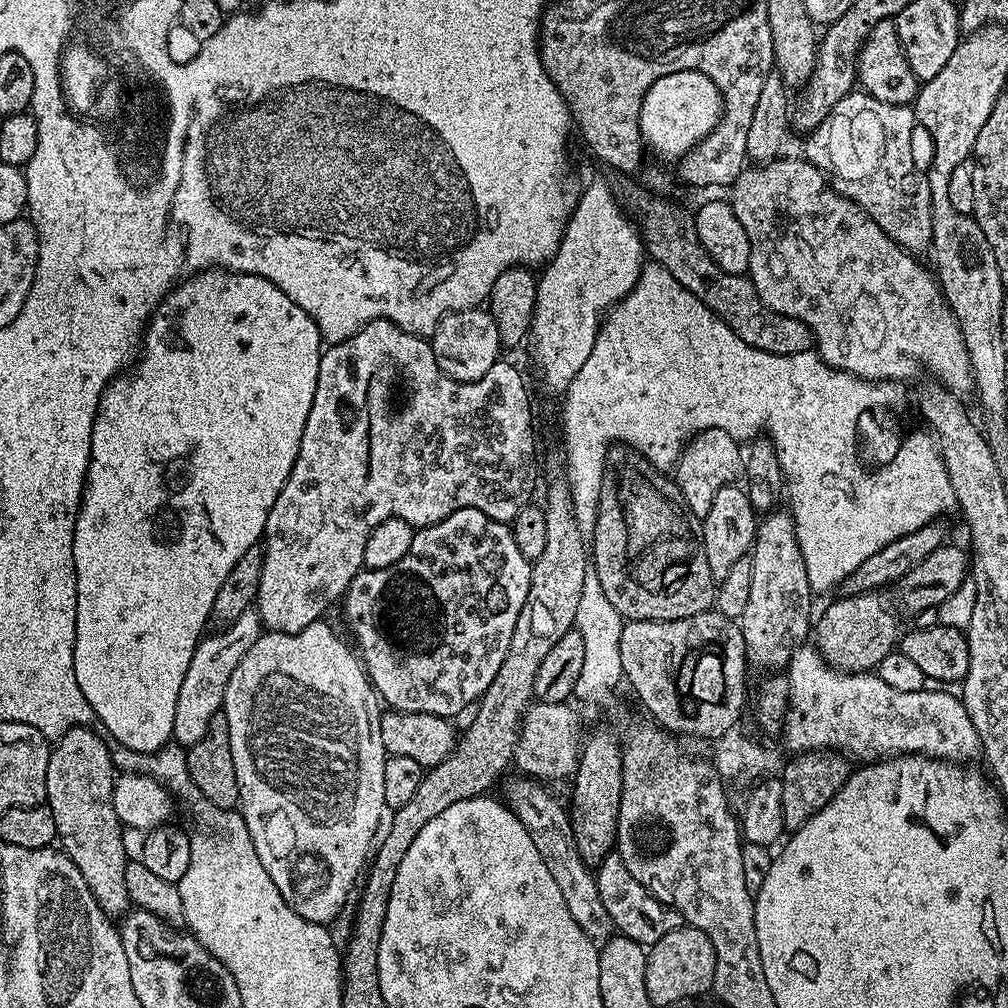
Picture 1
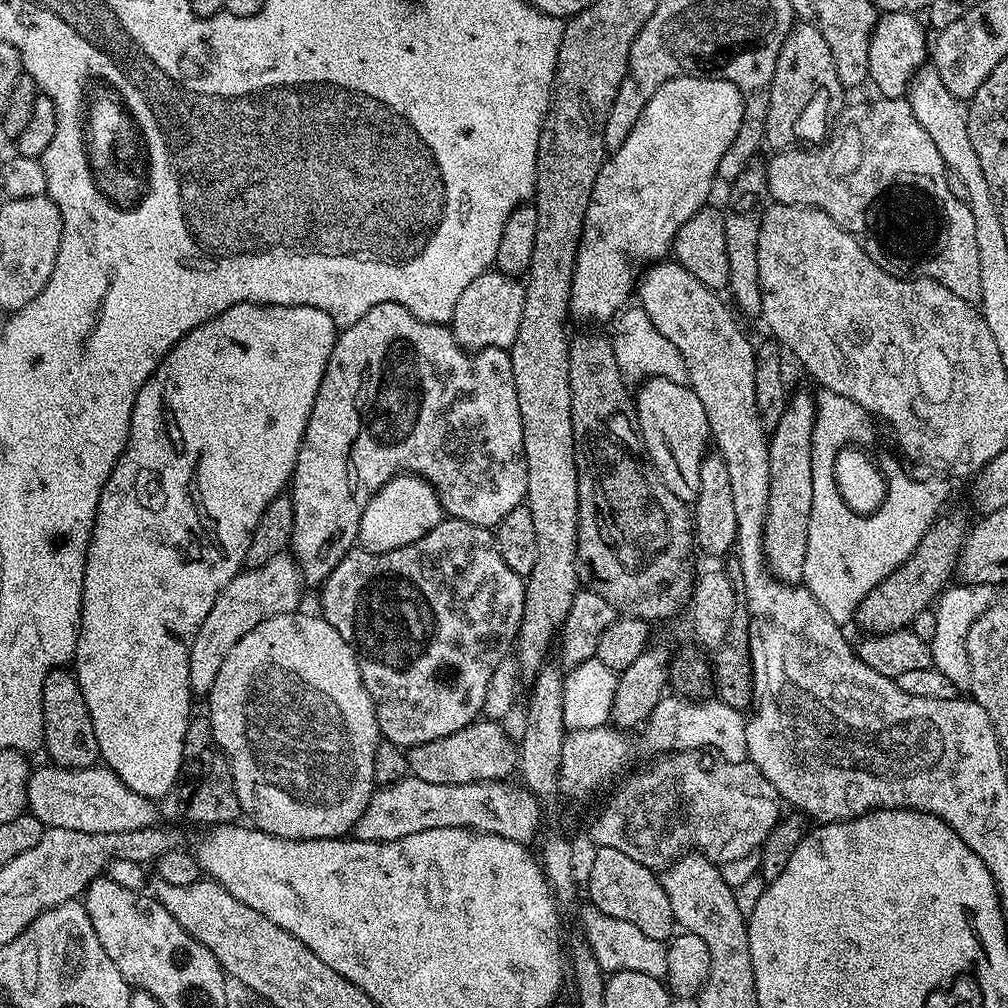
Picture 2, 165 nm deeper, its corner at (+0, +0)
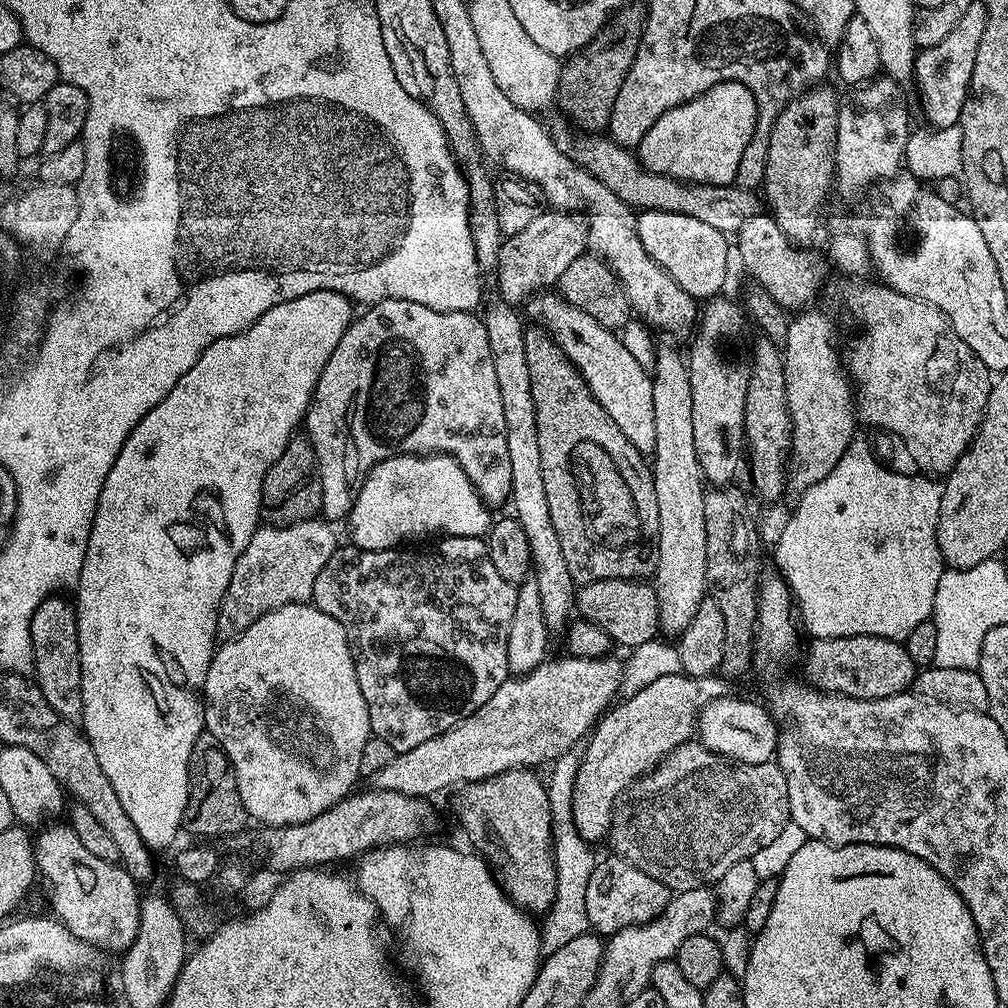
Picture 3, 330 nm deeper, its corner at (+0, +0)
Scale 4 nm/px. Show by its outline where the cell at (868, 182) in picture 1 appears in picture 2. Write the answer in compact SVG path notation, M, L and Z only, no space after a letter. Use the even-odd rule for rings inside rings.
M875 98L869 104L852 104L840 109L826 139L812 147L797 146L771 153L766 171L768 195L778 204L804 204L820 208L838 226L860 241L883 272L901 278L936 280L958 298L969 302L980 299L978 241L974 239L974 214L965 201L950 194L948 172L930 134L922 130L907 99Z

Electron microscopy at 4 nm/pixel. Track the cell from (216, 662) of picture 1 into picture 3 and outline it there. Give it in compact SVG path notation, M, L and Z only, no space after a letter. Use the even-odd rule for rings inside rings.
M323 518L257 527L234 566L230 586L220 603L217 637L221 641L233 640L270 610L278 610L287 604L309 603L314 594L314 582L318 582L318 574L322 574L322 566L330 562L338 547L332 528L335 527Z

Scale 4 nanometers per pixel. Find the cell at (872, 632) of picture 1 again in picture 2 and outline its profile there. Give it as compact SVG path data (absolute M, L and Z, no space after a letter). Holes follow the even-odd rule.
M941 514L928 527L928 533L918 542L915 552L900 568L889 574L858 606L854 624L868 634L897 632L911 626L922 610L932 608L937 597L944 592L948 579L953 579L956 563L964 548L966 523L960 516Z

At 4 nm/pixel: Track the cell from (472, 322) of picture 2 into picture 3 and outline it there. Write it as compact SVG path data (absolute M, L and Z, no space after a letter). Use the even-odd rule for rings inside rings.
M555 210L537 211L534 222L526 230L507 237L498 250L498 262L494 269L499 299L516 306L527 301L533 293L551 289L562 278L566 266L574 258L585 255L588 248L588 229L579 215Z

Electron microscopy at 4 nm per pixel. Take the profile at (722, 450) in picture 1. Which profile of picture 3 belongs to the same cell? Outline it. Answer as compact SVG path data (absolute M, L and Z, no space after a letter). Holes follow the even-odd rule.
M552 290L529 296L526 307L529 316L527 319L546 330L547 335L564 349L565 356L579 369L580 375L587 382L592 397L599 402L602 410L606 410L606 414L610 414L610 418L614 418L618 430L622 430L622 434L630 438L630 442L639 452L655 453L652 376L644 373L647 372L645 365L640 364L638 358L630 354L630 350L626 350L619 335L613 329L604 327L597 317L578 310Z

